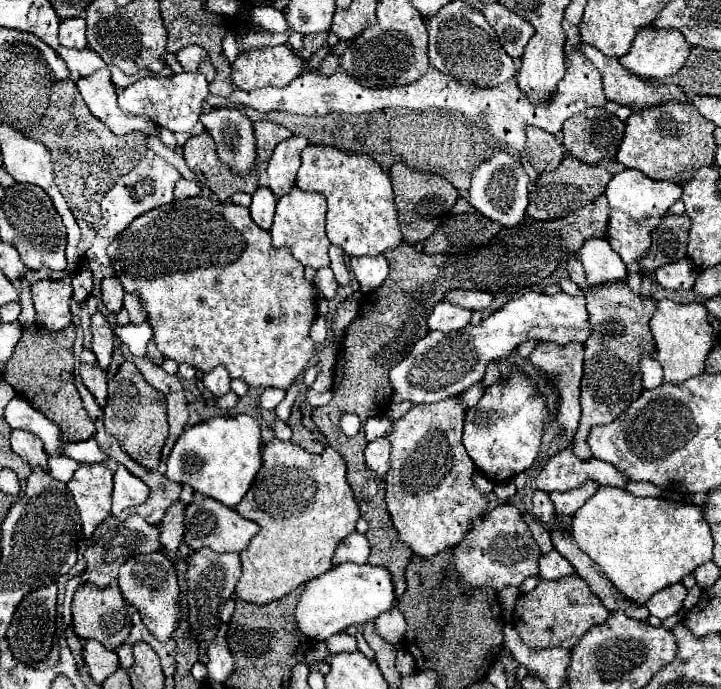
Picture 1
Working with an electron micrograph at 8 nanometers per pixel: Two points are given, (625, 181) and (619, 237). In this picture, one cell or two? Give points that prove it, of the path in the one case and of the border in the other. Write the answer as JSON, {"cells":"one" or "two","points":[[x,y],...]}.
{"cells":"two","points":[[611,209],[621,210],[621,213],[628,215],[637,225],[639,223],[642,223],[645,219],[660,217]]}

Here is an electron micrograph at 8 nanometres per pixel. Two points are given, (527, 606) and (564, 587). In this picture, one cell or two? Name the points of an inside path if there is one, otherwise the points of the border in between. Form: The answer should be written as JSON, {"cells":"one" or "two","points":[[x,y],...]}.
{"cells":"one","points":[[540,610]]}

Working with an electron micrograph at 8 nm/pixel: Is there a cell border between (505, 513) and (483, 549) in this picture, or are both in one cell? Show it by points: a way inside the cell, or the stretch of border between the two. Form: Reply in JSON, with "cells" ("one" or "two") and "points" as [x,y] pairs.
{"cells":"one","points":[[492,533],[480,536]]}

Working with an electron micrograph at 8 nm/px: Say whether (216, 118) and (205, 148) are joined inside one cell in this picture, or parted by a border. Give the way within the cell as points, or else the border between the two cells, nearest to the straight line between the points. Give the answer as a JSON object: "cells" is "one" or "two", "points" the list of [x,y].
{"cells":"two","points":[[205,131],[214,139],[220,158],[224,161],[224,164],[227,164],[232,169],[232,172],[246,175],[251,173],[256,165]]}

